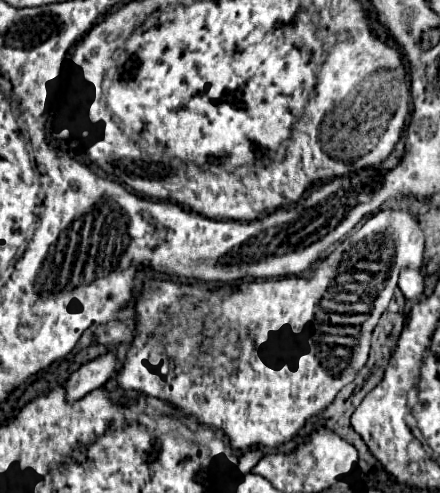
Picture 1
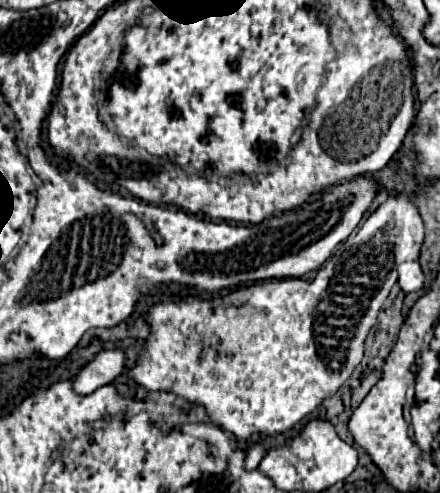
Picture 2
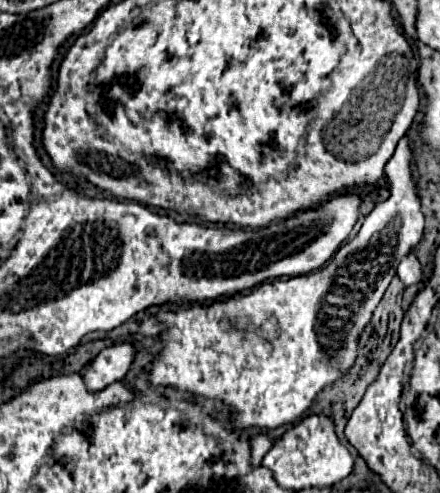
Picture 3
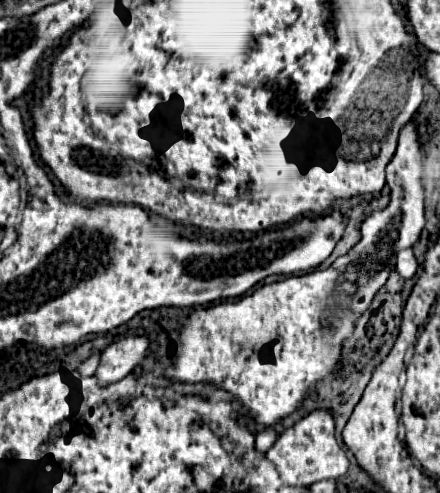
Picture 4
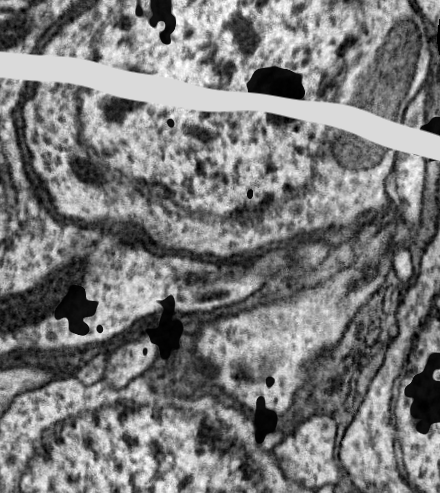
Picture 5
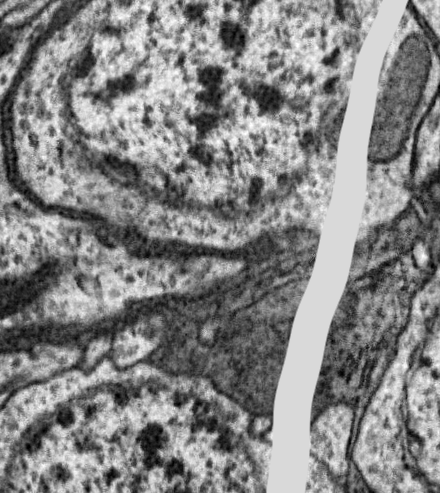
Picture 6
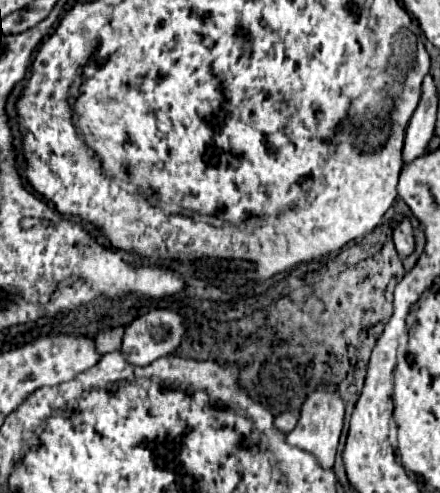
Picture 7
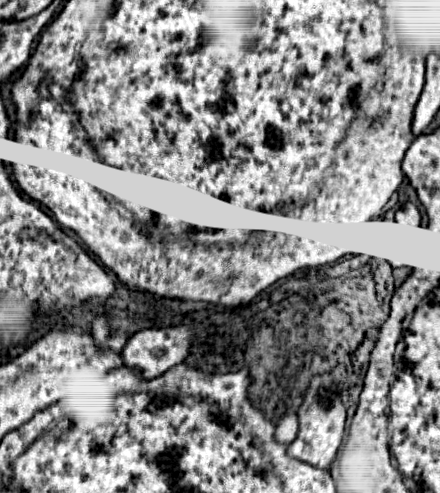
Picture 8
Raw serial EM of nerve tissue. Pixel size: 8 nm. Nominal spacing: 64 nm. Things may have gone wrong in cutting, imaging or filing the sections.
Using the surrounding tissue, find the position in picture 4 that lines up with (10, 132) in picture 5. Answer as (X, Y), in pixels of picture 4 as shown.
(12, 121)

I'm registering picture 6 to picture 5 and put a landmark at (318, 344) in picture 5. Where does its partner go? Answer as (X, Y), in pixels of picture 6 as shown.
(336, 337)

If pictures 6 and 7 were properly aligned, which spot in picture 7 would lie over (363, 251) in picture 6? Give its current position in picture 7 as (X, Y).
(346, 247)

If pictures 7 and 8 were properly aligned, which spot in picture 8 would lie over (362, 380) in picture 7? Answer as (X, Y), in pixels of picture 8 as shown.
(361, 385)

